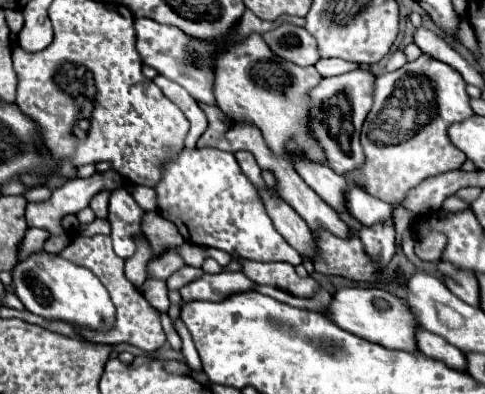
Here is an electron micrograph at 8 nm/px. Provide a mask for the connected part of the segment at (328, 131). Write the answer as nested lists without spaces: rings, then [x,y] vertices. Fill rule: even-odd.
[[[357,69],[337,77],[325,77],[315,89],[311,89],[311,137],[323,145],[329,167],[339,175],[357,169],[365,159],[359,133],[367,113],[371,111],[373,83],[375,77],[369,71]]]

